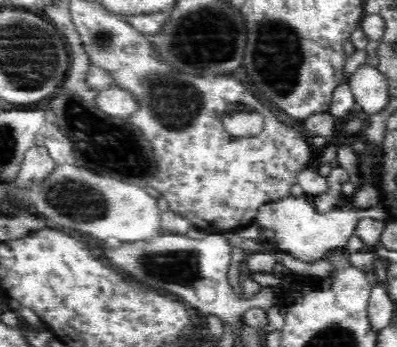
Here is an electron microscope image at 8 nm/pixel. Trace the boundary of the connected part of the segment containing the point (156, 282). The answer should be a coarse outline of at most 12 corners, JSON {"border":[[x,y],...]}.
{"border":[[162,231],[110,241],[101,260],[131,285],[236,325],[249,308],[281,305],[267,286],[237,298],[231,248]]}

